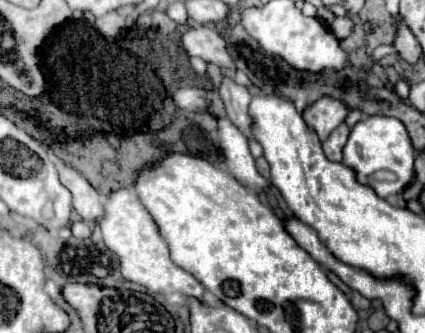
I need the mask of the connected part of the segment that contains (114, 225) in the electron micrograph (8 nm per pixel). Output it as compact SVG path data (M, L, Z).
M123 187L105 197L103 215L97 217L95 223L101 227L105 247L119 257L119 269L125 279L163 295L179 291L179 295L183 297L203 297L203 285L189 271L177 267L169 259L169 249L165 247L165 241L161 239L157 225L153 223L153 219L149 219L149 213L145 211L145 207L141 207L141 201L137 199L133 189Z

